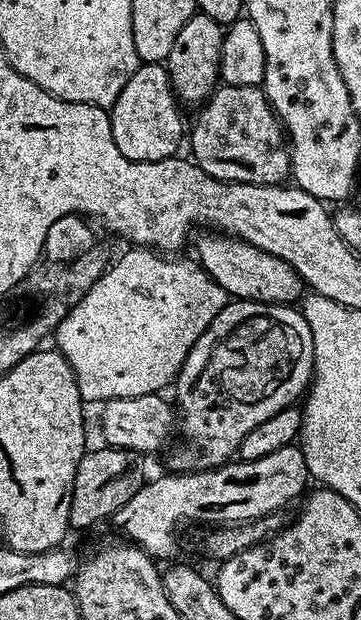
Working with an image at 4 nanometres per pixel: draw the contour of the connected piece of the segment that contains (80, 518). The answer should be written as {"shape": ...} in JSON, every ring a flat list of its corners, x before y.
{"shape":[[99,445,99,448,88,450,77,465,77,477,73,497,69,505,71,527,91,527,103,518,114,517,117,512,137,493,145,482,140,456,133,451,120,447]]}

